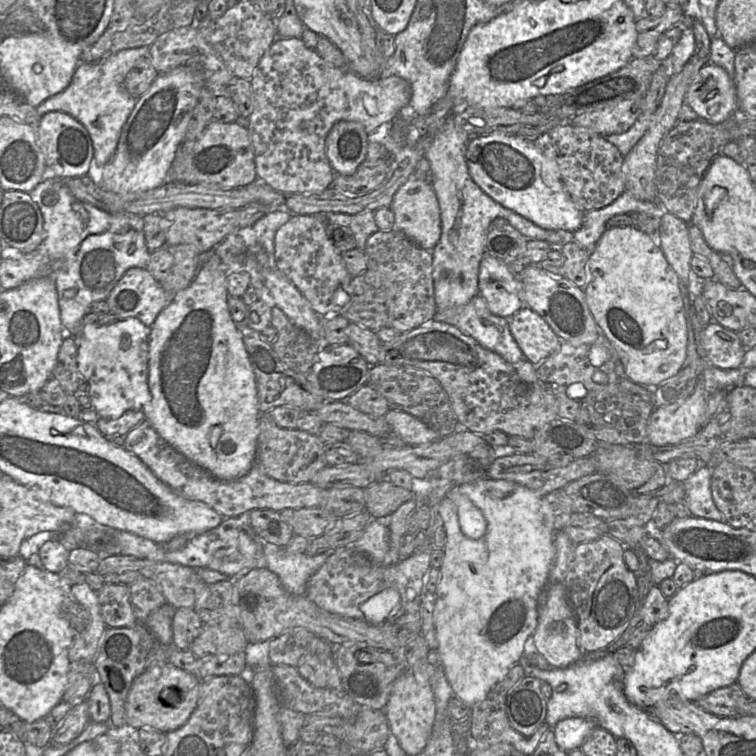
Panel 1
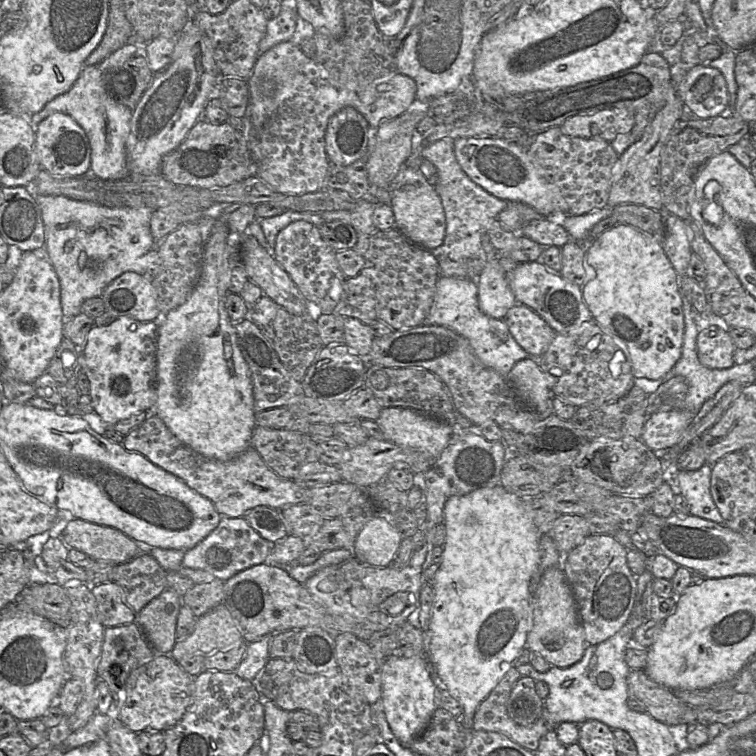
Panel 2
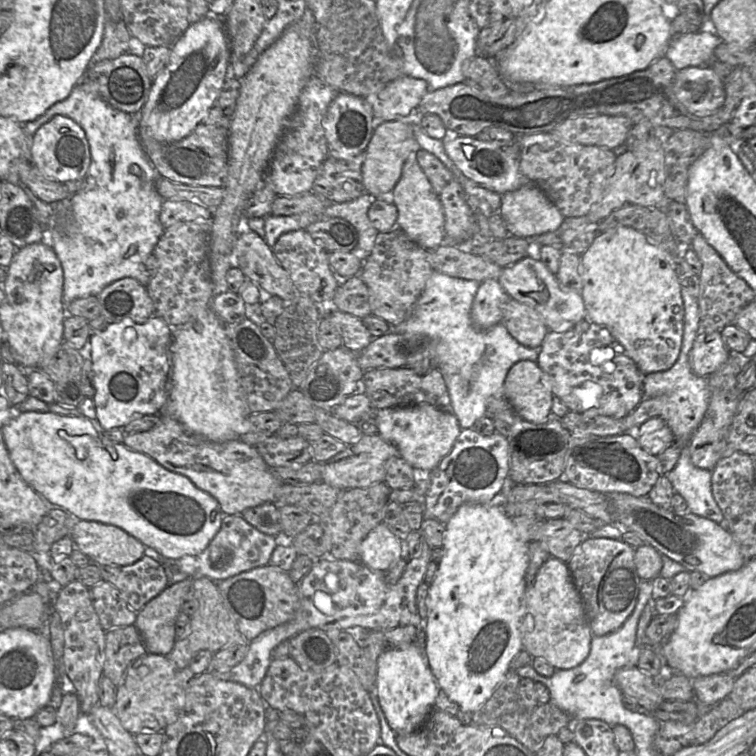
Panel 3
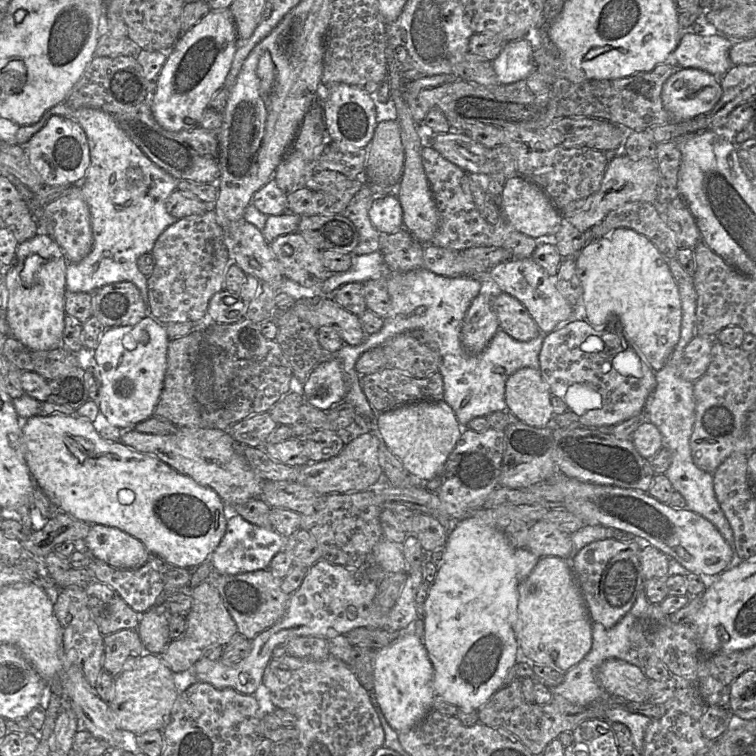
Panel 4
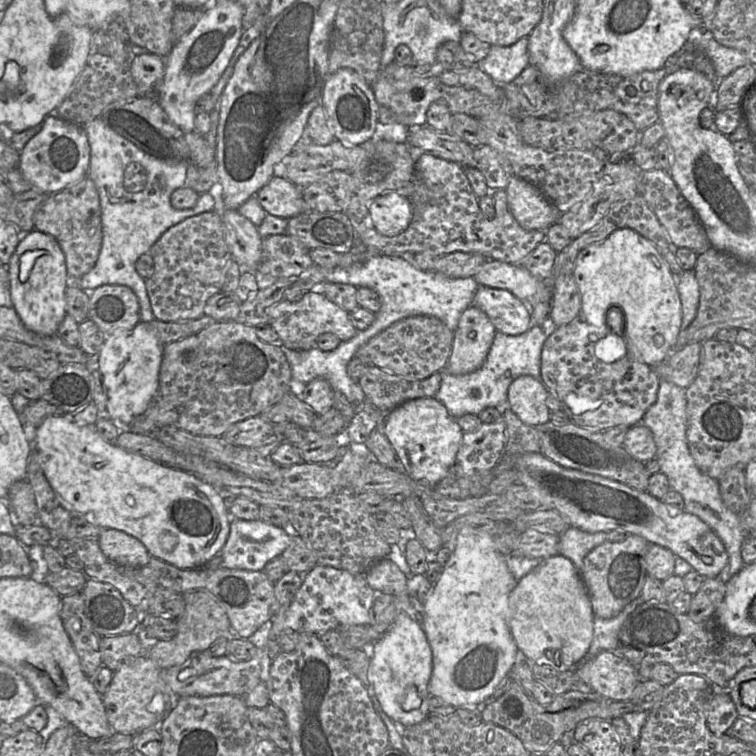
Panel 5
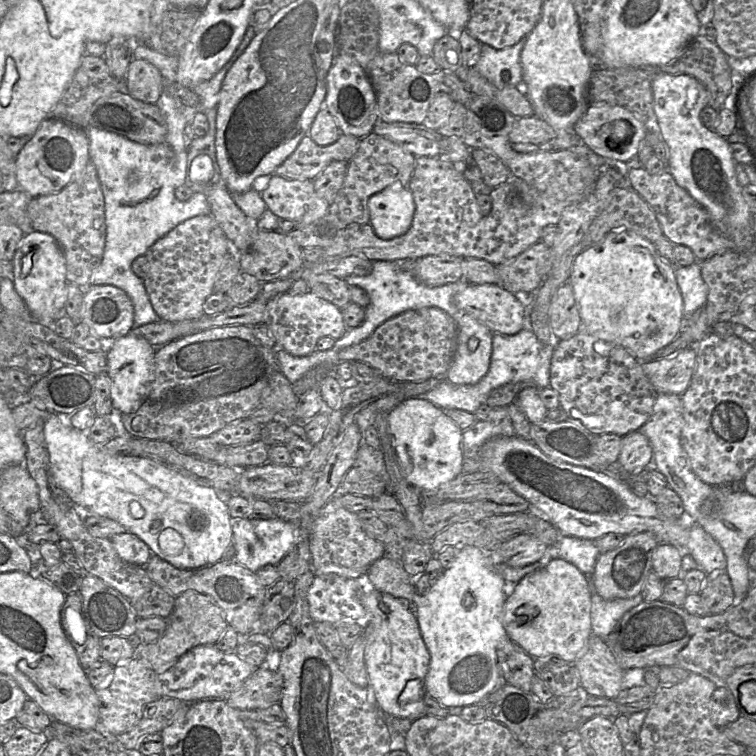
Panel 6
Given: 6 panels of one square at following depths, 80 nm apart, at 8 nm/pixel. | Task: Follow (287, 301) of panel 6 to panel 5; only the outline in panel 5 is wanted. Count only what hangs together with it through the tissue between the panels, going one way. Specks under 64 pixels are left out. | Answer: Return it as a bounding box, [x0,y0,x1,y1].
[269,291,357,350]

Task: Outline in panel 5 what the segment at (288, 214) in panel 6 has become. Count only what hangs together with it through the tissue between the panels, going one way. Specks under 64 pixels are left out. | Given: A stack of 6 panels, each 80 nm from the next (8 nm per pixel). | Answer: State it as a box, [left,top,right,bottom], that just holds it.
[256,174,313,219]

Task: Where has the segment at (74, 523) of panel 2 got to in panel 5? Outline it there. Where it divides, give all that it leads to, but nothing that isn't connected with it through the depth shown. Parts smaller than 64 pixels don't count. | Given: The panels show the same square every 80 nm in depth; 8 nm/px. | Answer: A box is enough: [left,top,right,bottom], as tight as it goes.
[97,529,151,567]

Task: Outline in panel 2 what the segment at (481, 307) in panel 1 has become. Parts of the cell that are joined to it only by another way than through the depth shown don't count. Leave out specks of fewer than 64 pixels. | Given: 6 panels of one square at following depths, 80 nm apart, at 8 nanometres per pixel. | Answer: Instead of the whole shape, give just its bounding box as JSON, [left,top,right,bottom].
[426,275,538,378]

